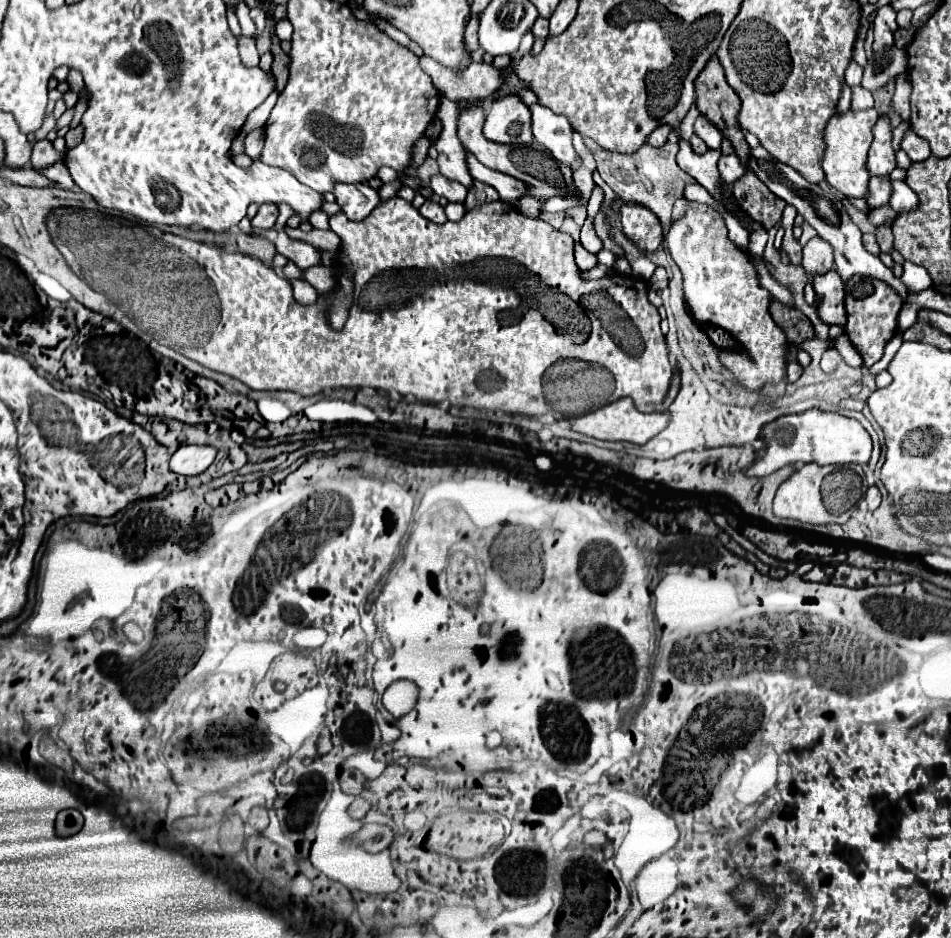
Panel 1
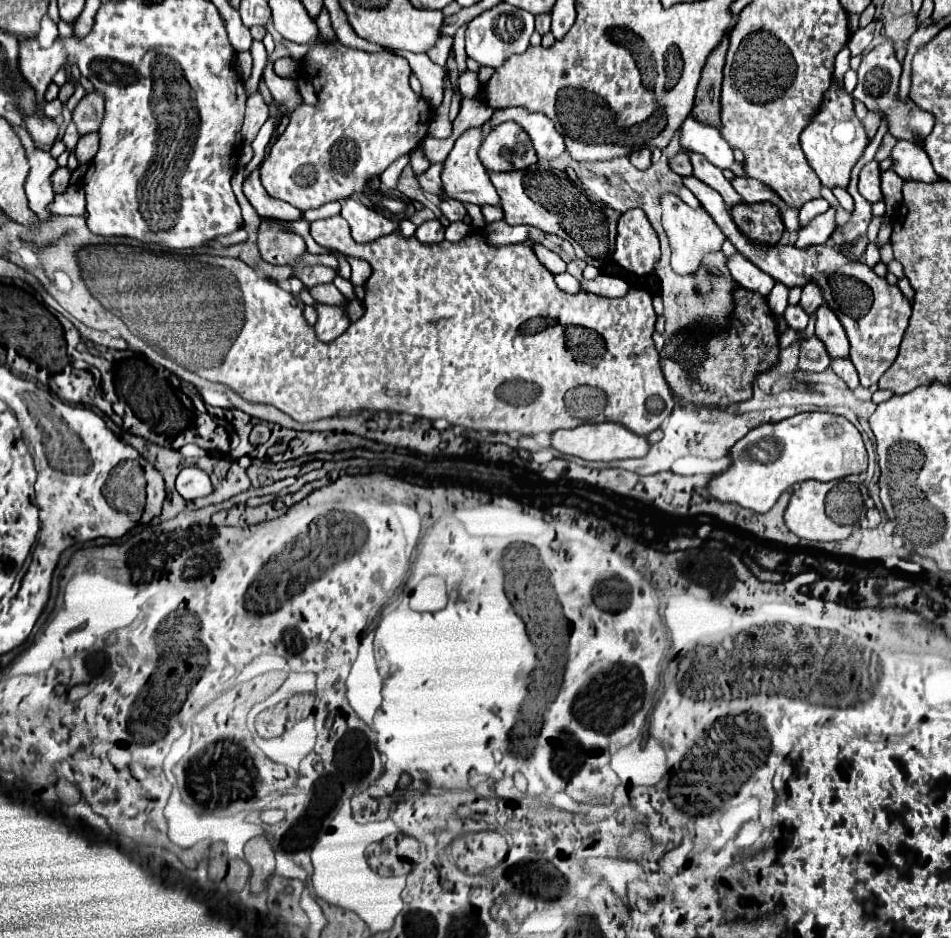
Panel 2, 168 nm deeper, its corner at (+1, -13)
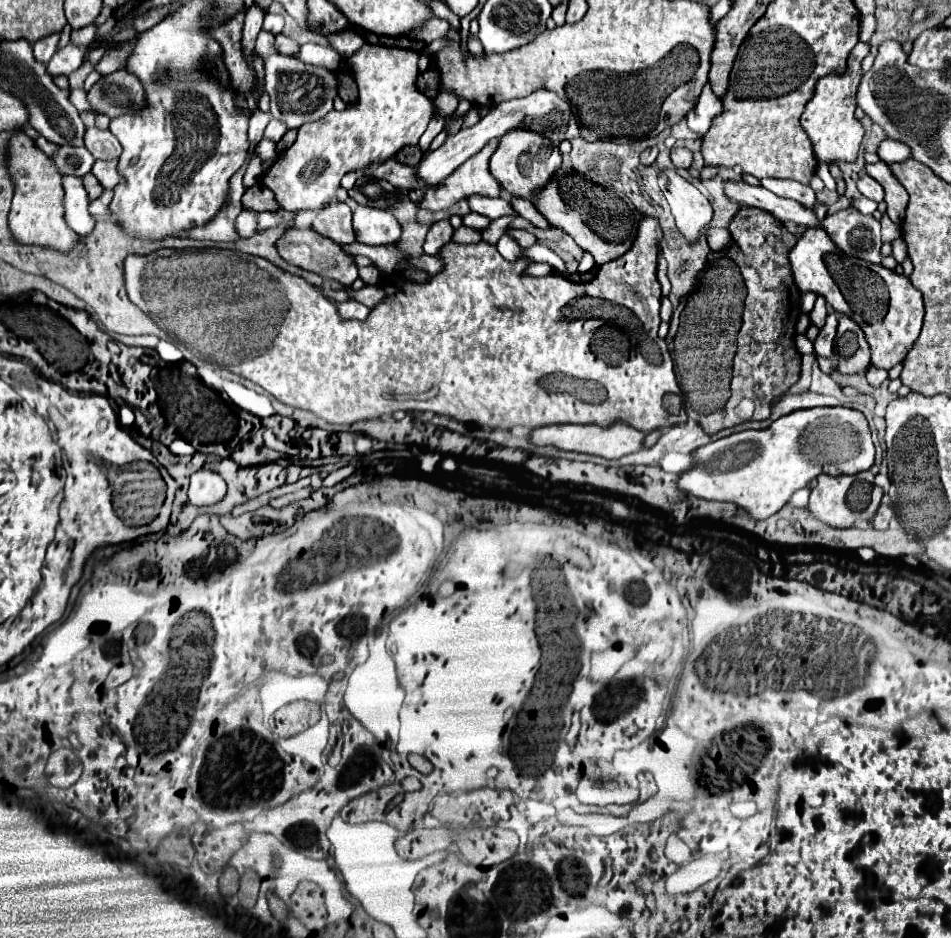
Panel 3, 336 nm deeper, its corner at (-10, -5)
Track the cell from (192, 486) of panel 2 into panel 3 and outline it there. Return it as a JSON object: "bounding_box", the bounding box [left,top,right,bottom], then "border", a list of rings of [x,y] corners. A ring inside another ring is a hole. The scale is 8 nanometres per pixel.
{"bounding_box":[188,469,226,505],"border":[[[200,469],[190,475],[190,487],[188,487],[188,497],[192,505],[214,505],[226,495],[226,483],[224,479],[210,471],[210,469]]]}

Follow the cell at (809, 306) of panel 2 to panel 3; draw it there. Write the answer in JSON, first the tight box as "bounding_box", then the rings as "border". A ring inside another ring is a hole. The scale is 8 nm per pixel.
{"bounding_box":[810,295,828,329],"border":[[[818,295],[816,303],[814,303],[814,309],[810,311],[810,321],[820,329],[820,327],[824,325],[826,315],[828,315],[828,311],[826,311],[826,301],[824,301],[824,297],[822,297],[822,295]]]}

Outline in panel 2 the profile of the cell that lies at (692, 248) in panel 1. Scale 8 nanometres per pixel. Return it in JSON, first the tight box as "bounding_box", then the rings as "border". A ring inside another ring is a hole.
{"bounding_box":[661,195,723,275],"border":[[[661,195],[661,209],[663,209],[663,229],[669,237],[669,245],[671,245],[671,267],[675,273],[679,275],[689,275],[695,273],[701,263],[703,257],[709,251],[719,251],[723,245],[723,231],[717,227],[717,223],[713,223],[711,215],[699,207],[699,209],[691,209],[687,203],[683,203],[677,195]]]}

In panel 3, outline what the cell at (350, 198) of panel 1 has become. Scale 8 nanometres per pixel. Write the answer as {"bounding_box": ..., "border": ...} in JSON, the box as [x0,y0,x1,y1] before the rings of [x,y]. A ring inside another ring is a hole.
{"bounding_box":[354,205,402,245],"border":[[[358,205],[354,209],[354,231],[358,243],[390,245],[400,239],[402,227],[390,211]]]}

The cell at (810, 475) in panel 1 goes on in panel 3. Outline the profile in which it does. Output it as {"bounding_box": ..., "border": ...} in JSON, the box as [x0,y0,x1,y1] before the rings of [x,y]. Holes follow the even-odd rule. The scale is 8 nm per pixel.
{"bounding_box":[808,475,876,529],"border":[[[818,475],[816,485],[812,487],[810,493],[810,501],[808,501],[808,511],[822,523],[836,527],[836,529],[848,529],[854,525],[854,521],[858,519],[866,519],[870,521],[876,513],[874,511],[852,511],[846,505],[846,491],[848,487],[860,479],[862,475],[840,475],[840,477],[832,477],[832,475]]]}

